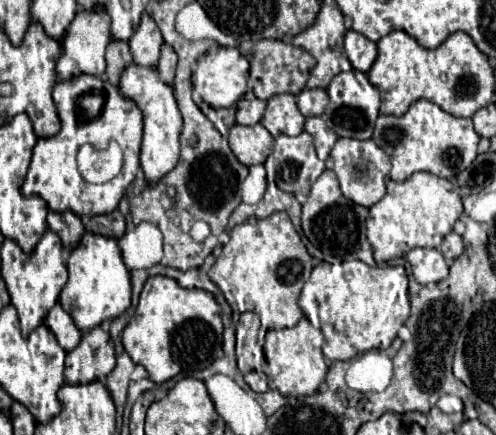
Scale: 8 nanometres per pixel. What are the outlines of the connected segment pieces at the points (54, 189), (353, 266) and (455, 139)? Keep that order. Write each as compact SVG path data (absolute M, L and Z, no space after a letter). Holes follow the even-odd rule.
M78 74L70 80L60 80L54 86L52 98L60 116L60 132L48 138L38 138L32 162L26 172L22 192L38 194L46 200L52 210L72 210L78 216L90 214L96 216L100 212L108 212L108 208L116 208L120 198L124 196L130 182L136 178L140 170L140 140L142 140L142 112L140 108L120 94L120 88L110 84L104 78ZM106 136L112 136L124 152L122 172L106 184L88 184L76 166L78 148L86 142L92 142L100 148L106 148Z
M353 258L336 266L321 261L314 266L308 286L314 288L320 308L320 328L326 338L322 352L332 362L350 360L372 348L386 350L410 316L408 276L402 266L380 268Z
M418 100L404 116L380 114L372 140L384 152L388 152L392 160L390 178L402 182L420 170L432 172L442 178L454 178L476 158L480 136L476 134L470 118L456 118L430 100Z

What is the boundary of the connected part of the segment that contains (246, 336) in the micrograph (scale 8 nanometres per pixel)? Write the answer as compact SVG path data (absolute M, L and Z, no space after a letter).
M254 312L241 314L236 325L235 352L237 366L245 375L251 370L262 369L261 361L264 358L263 346L266 332L261 330L260 319Z

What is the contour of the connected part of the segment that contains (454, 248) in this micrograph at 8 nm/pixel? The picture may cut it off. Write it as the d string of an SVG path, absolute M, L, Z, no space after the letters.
M450 232L440 246L440 252L444 254L446 260L458 258L462 254L462 250L464 250L464 242L462 242L462 236L458 236L456 232Z

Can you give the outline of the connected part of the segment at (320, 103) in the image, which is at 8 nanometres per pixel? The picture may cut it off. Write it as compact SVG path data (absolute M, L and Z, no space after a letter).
M304 88L298 96L296 96L298 108L300 112L308 118L308 116L322 116L324 108L328 106L328 92L322 88Z

